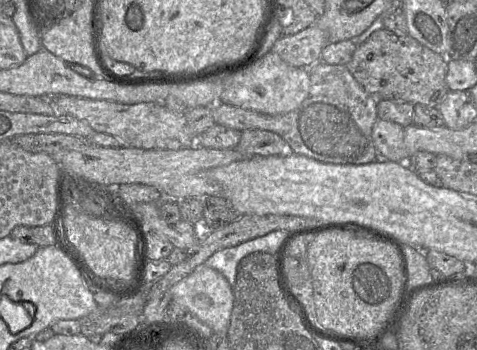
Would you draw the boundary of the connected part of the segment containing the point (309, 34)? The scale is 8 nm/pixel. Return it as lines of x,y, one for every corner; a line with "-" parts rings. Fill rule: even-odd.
315,23
297,34
282,35
272,51
290,66
310,68
320,60
327,43
327,34

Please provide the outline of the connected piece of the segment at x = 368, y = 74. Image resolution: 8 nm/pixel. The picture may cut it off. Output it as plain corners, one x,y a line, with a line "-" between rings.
381,27
357,46
346,67
363,89
376,99
437,108
449,92
446,85
447,62
445,56
423,46
411,36
398,35

